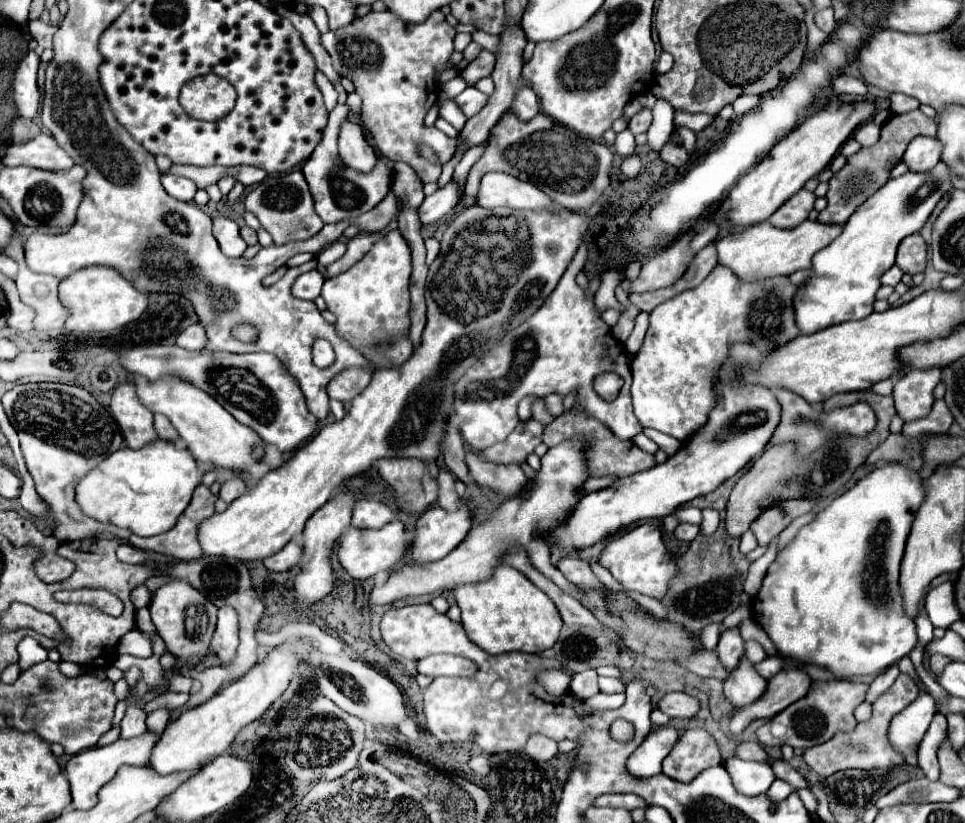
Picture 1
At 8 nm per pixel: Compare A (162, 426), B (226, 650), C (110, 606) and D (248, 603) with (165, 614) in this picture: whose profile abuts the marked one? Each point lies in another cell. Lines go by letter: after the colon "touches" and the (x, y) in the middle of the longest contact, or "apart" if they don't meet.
A: apart
B: touches (214, 630)
C: apart
D: touches (198, 590)

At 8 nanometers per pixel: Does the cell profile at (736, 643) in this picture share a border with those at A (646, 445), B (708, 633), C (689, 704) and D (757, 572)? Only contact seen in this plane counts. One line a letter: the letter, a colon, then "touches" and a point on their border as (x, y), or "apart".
A: apart
B: touches (719, 639)
C: apart
D: apart

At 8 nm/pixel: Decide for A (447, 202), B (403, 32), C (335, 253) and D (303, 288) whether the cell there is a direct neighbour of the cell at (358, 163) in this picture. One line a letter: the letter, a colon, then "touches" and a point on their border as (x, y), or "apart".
A: apart
B: touches (369, 139)
C: apart
D: apart

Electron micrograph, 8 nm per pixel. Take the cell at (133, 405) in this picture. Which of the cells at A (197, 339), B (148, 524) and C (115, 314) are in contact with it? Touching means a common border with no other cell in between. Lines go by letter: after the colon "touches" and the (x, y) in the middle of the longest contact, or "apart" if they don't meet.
A: apart
B: touches (140, 446)
C: apart

